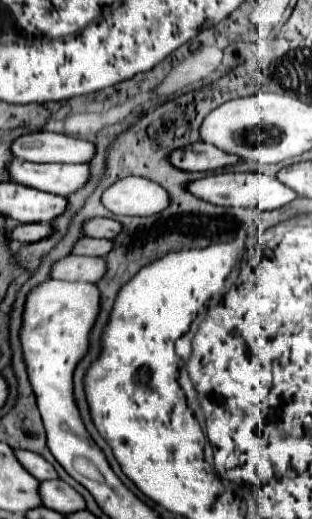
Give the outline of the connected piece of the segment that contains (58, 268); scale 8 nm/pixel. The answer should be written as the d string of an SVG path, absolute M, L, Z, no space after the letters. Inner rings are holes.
M70 255L62 261L58 261L52 267L52 277L54 279L64 279L64 281L84 281L84 283L98 283L104 273L104 257L78 257Z

